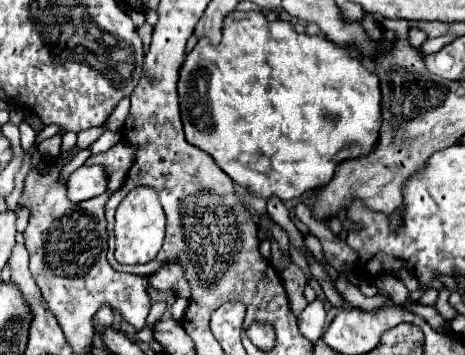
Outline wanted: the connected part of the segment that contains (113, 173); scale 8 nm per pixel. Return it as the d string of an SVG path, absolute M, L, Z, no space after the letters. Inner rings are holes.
M120 140L108 152L90 156L84 164L86 166L94 166L94 164L104 166L104 170L108 174L108 190L106 192L114 192L114 190L120 188L120 184L124 184L132 160L134 160L132 148L124 140Z

